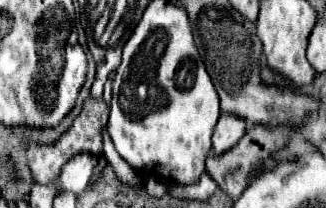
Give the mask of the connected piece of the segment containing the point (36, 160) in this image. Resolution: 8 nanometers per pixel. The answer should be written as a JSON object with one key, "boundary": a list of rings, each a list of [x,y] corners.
{"boundary":[[[89,97],[85,101],[83,111],[73,121],[71,129],[55,145],[35,145],[35,143],[25,145],[27,155],[29,155],[29,167],[31,167],[31,173],[33,173],[35,181],[41,183],[41,185],[47,185],[49,181],[53,181],[59,175],[61,167],[69,159],[73,159],[75,155],[79,155],[79,153],[95,153],[95,155],[99,155],[101,153],[101,127],[105,127],[107,117],[109,117],[107,105],[103,101],[95,101],[93,97]]]}

